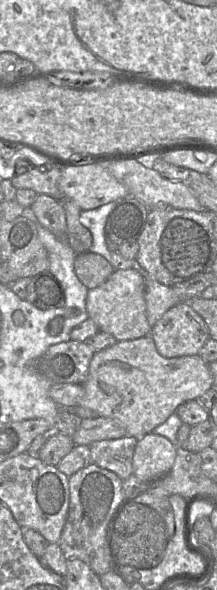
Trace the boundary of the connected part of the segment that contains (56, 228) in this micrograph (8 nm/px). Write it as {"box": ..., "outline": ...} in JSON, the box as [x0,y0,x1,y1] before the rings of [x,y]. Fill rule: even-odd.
{"box":[31,194,67,240],"outline":[[[38,194],[31,205],[38,221],[56,237],[67,240],[66,212],[61,201],[45,194]]]}

